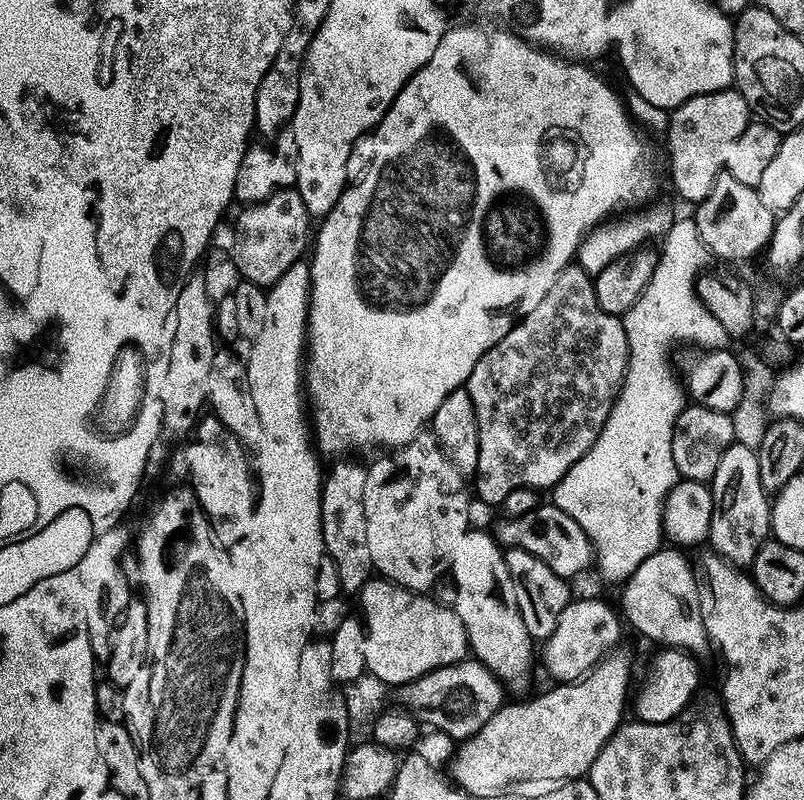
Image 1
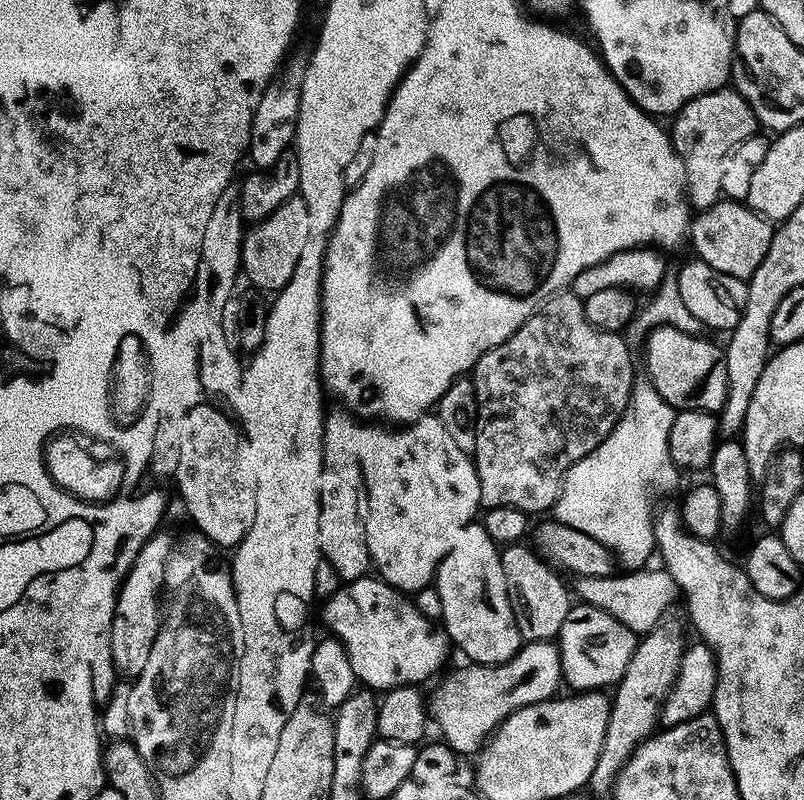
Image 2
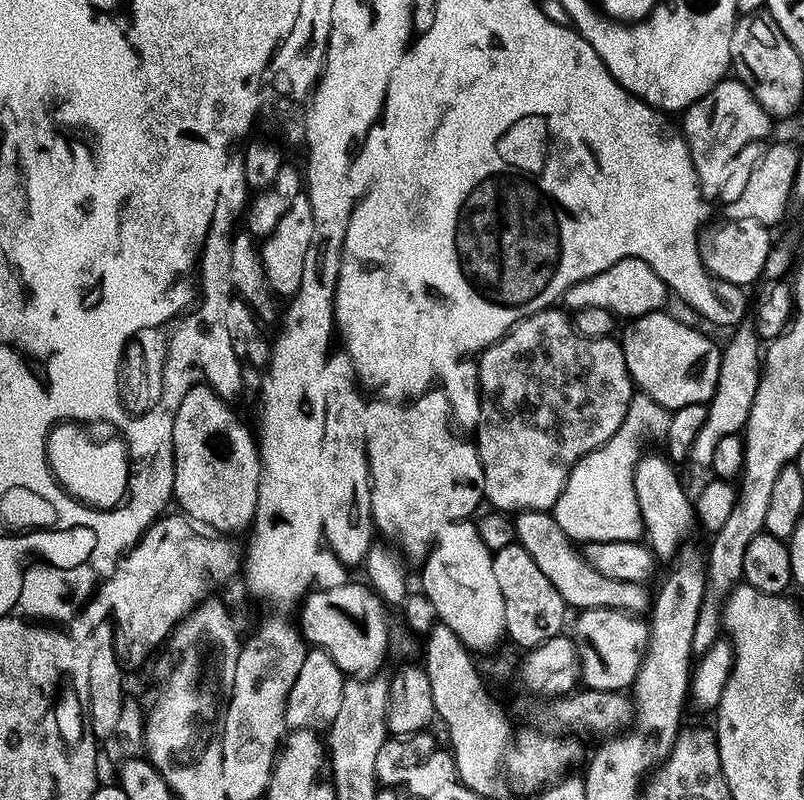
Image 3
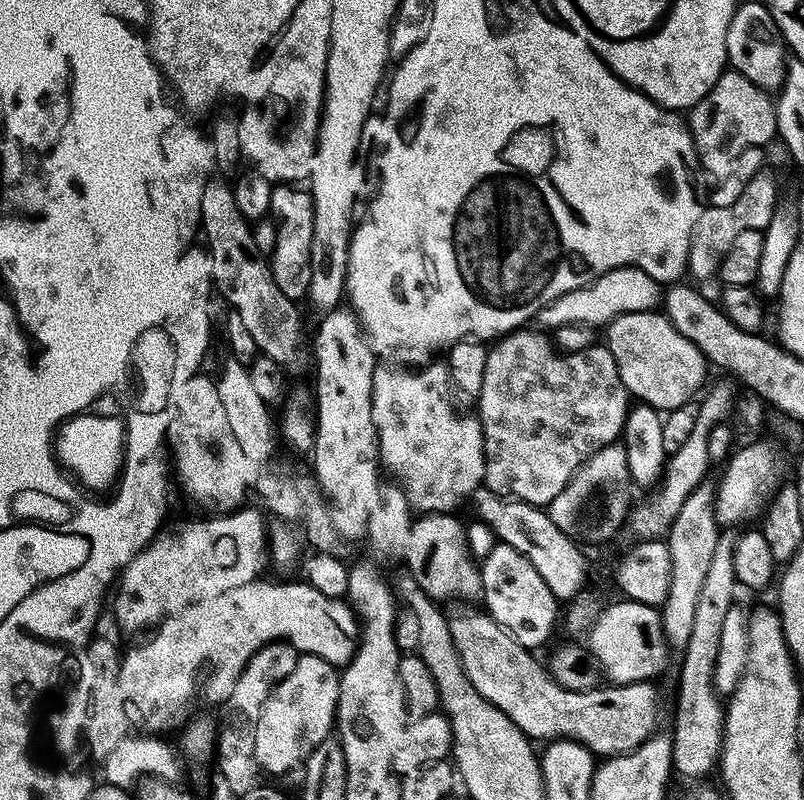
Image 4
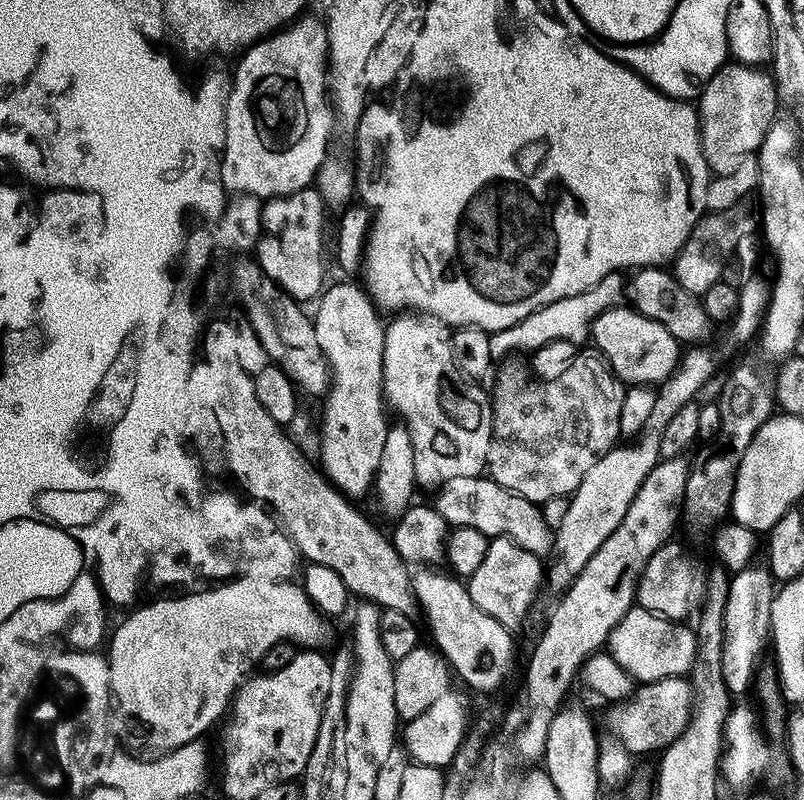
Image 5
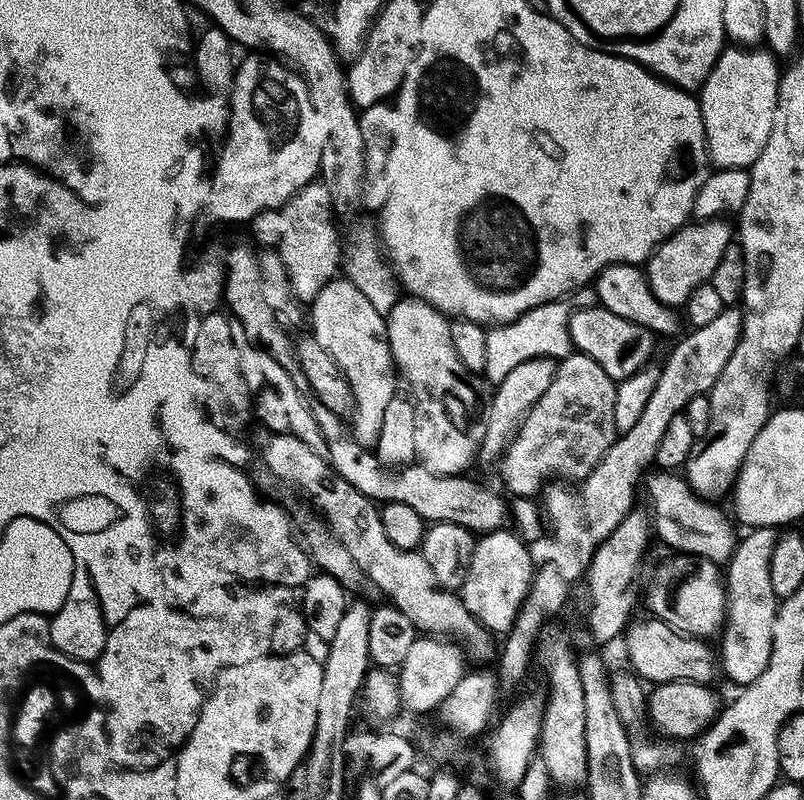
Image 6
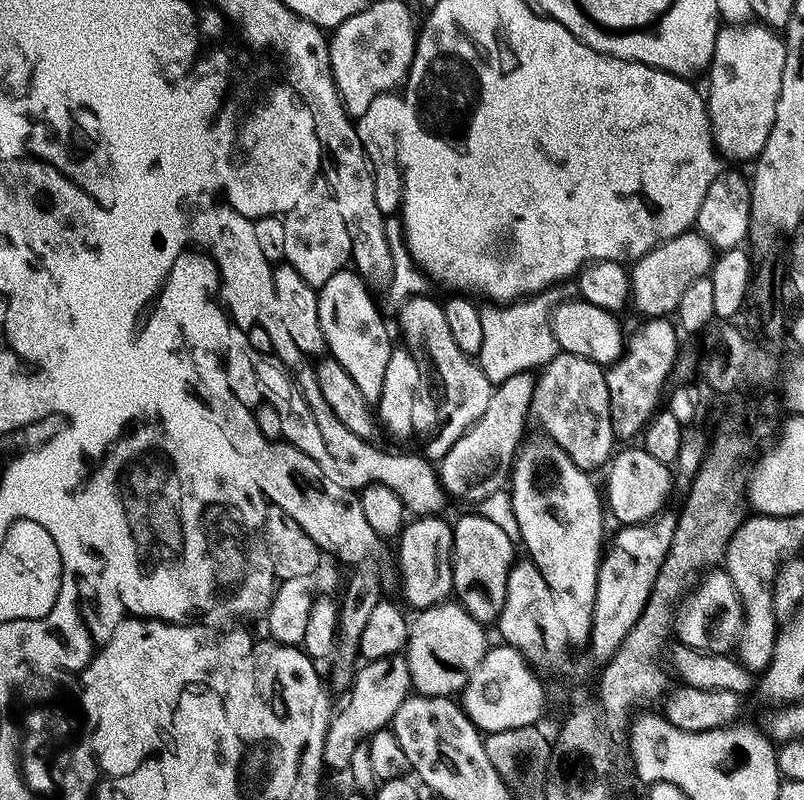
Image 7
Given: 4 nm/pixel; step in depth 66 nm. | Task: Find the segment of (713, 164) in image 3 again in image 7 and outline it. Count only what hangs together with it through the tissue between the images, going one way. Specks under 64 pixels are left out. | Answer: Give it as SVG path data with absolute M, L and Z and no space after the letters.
M763 22L724 26L716 35L712 62L706 73L706 107L712 143L716 145L717 153L725 161L755 161L762 146L766 146L766 138L770 138L770 130L774 126L774 110L778 106L778 90L782 90L782 65L785 63L786 46L783 35Z

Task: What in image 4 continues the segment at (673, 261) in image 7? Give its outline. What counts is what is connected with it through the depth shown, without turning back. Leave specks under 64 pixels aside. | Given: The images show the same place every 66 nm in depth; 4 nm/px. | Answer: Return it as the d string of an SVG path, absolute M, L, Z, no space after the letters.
M758 174L738 194L738 198L730 206L714 208L705 207L698 218L698 226L694 226L688 251L688 272L696 280L708 280L720 271L720 264L725 254L734 244L737 232L742 230L763 230L768 227L778 203L776 196L776 180L772 176Z

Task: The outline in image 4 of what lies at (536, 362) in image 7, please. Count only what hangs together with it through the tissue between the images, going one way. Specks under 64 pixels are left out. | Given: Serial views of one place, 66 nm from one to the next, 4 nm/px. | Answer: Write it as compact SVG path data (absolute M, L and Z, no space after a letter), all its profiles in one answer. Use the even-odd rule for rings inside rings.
M631 266L615 268L606 274L602 274L594 282L582 286L578 290L570 290L554 302L550 302L540 311L539 323L545 324L545 329L560 330L565 326L607 326L614 318L631 312L651 312L662 300L662 285L660 281L650 278L640 268ZM661 291L661 292L660 292ZM548 327L548 328L547 328Z

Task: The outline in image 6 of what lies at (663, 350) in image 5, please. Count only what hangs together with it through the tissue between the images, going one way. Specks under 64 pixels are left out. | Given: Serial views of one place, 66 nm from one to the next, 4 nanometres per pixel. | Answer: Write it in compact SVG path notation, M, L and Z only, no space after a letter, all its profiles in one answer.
M601 306L577 307L570 318L568 329L573 349L577 353L594 358L594 362L598 362L598 366L602 366L602 370L606 370L606 374L610 374L614 381L630 378L651 361L648 359L652 356L653 333Z

